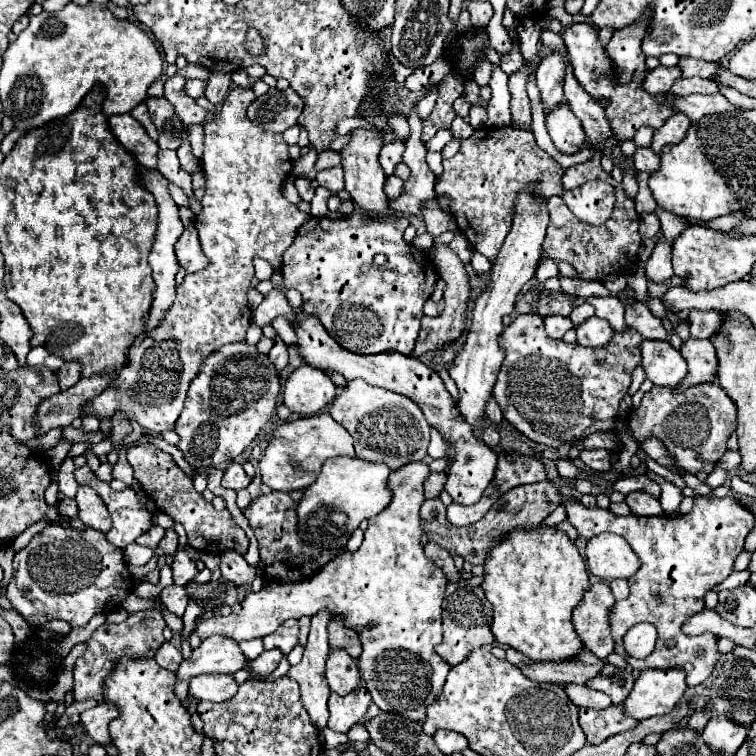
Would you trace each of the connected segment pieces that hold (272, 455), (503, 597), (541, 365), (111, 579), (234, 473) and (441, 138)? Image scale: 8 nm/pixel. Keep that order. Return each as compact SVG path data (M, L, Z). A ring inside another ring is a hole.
M320 412L308 418L296 418L280 424L272 432L272 438L260 458L258 470L260 470L262 482L268 484L272 490L278 490L278 492L304 490L318 478L320 466L324 464L324 460L342 456L342 454L354 456L352 436L344 428L340 428L340 424L328 412Z
M534 528L530 532L514 530L504 540L490 550L490 558L484 562L486 574L482 588L488 602L494 606L492 634L500 644L506 644L514 650L520 650L532 662L566 662L582 650L582 640L576 636L572 626L572 612L580 604L588 586L588 570L578 554L574 542L556 528Z
M518 316L506 326L504 340L500 336L506 358L494 384L494 396L504 418L530 440L550 448L574 442L598 420L614 420L618 404L632 382L632 372L640 364L642 340L634 328L626 328L624 332L614 332L614 338L604 348L586 348L548 338L540 316Z
M48 526L14 556L14 576L6 590L12 608L38 628L50 620L64 620L78 628L94 614L116 610L132 592L132 576L126 570L122 550L112 546L98 530L74 530Z
M230 464L226 470L224 470L224 476L222 476L222 488L232 488L232 490L242 490L250 484L250 476L244 472L244 468L240 464Z
M440 130L432 140L426 142L426 150L428 152L440 152L450 140L452 140L452 132L450 130Z

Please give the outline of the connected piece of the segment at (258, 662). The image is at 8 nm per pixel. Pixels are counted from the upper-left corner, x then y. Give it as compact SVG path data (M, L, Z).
M268 650L268 652L262 652L256 660L252 660L250 668L242 668L234 674L236 682L242 684L246 680L264 680L268 674L272 674L278 666L278 662L282 660L282 654L278 650Z

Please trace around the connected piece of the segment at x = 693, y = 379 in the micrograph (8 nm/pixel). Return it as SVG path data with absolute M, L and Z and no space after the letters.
M690 338L684 342L680 354L684 356L688 364L688 376L677 386L677 388L687 388L704 384L704 382L714 382L716 378L716 368L718 368L718 358L716 358L716 348L712 346L710 340L694 340Z

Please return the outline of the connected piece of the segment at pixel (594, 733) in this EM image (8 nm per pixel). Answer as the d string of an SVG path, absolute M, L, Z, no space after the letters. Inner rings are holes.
M624 704L610 706L602 712L582 708L582 710L578 710L578 720L580 720L580 728L586 732L586 740L590 744L600 744L606 738L610 738L618 732L632 730L638 724L638 720L634 720L632 716L626 716Z

